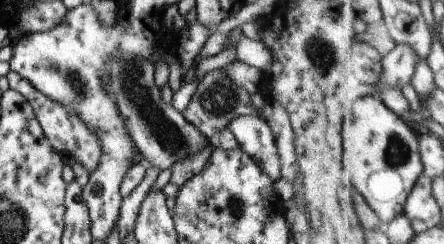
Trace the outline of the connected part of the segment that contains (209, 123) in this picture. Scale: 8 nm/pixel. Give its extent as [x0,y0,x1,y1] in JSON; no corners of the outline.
[183,68,260,147]

